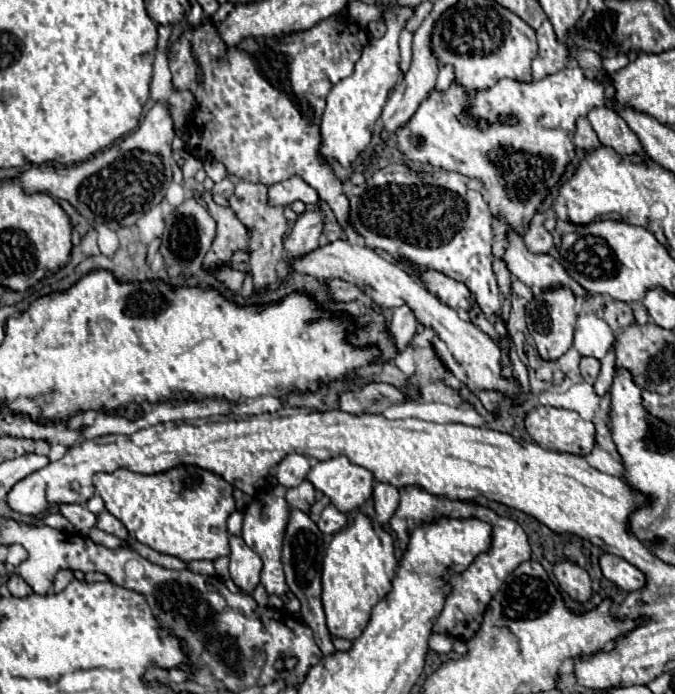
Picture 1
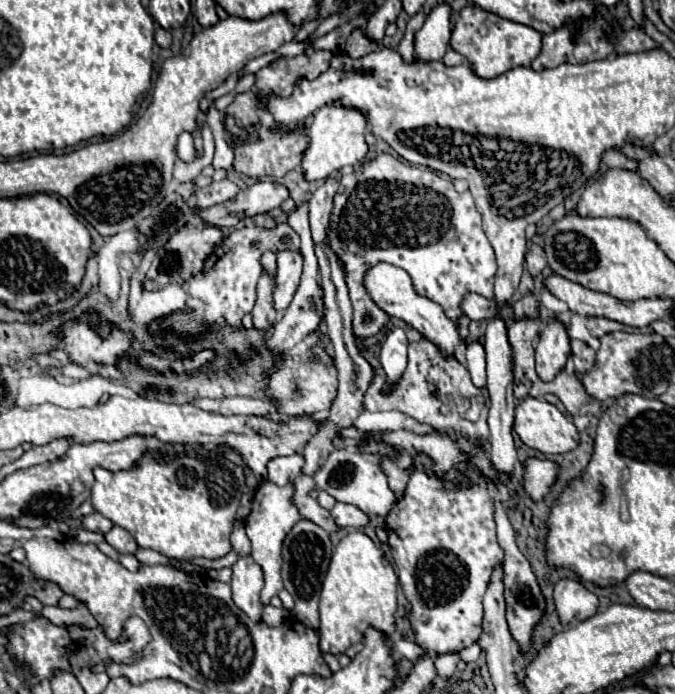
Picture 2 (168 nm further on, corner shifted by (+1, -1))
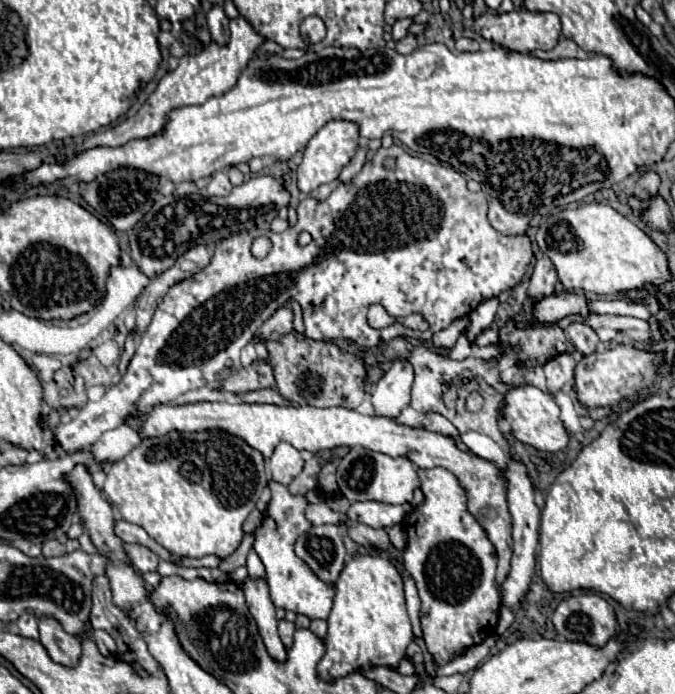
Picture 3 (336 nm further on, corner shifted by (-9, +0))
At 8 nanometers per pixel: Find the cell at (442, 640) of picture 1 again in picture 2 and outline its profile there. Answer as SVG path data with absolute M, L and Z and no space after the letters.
M395 638L395 644L393 646L395 646L395 652L399 656L403 656L405 660L417 660L423 654L423 650L415 642L405 640L405 638Z

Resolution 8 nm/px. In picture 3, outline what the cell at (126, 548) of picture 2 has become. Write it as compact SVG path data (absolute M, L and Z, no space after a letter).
M125 543L123 549L125 549L127 557L131 559L131 563L139 571L155 571L157 569L157 561L159 559L157 559L157 555L151 549L147 549L143 545L137 545L137 543Z

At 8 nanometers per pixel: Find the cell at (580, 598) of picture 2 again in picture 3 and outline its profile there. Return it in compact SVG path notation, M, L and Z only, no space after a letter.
M573 593L565 597L553 613L553 625L561 637L571 639L571 641L587 641L595 647L603 647L617 633L615 611L597 593Z

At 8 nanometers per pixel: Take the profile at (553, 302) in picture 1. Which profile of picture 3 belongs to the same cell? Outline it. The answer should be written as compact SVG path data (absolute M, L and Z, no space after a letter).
M561 353L553 359L549 359L545 365L545 377L547 377L547 391L557 393L573 383L573 369L575 369L575 357L571 353Z

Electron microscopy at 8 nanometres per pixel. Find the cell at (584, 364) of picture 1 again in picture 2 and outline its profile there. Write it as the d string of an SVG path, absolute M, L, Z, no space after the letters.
M571 338L571 358L573 358L573 364L575 364L577 372L585 374L595 364L595 350L591 346L587 346L585 342Z

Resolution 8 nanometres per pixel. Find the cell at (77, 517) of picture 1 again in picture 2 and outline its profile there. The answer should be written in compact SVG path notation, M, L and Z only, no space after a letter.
M93 512L93 514L89 514L89 516L85 516L85 518L83 518L83 526L85 526L87 530L91 530L91 532L107 534L115 524L113 524L109 518L105 518L103 514Z

